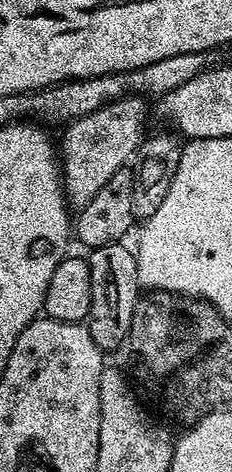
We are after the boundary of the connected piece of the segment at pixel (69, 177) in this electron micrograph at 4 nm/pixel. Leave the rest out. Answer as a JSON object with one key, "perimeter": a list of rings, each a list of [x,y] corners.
{"perimeter":[[[139,98],[118,100],[101,110],[93,110],[93,114],[85,118],[72,120],[62,129],[61,183],[66,203],[72,209],[78,210],[93,202],[93,194],[97,194],[97,190],[101,190],[101,186],[105,186],[105,182],[139,151],[144,135],[143,104]]]}

